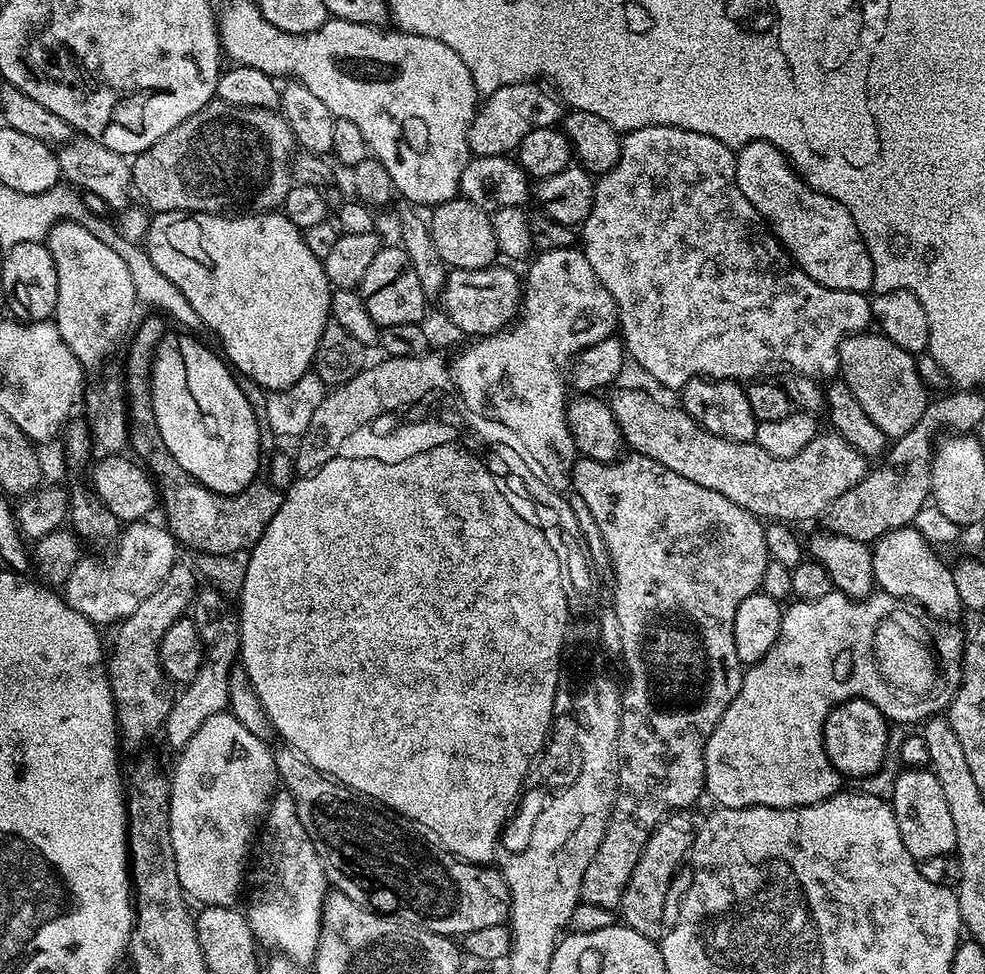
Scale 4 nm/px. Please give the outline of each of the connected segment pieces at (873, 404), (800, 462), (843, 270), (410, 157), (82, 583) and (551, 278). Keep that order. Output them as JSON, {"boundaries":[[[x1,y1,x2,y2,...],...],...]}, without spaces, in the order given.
{"boundaries":[[[856,333,843,340,839,348,839,373,867,417,882,430,884,436,895,440,918,424,930,400,926,398,926,388,916,364,917,357,894,345,883,334,870,333]],[[620,388,610,399,610,407,620,427,620,434,625,445,646,458,654,458,654,462,662,462,670,470,682,474,682,478,690,478,690,482,698,482,698,486,706,486,710,490,718,490,718,494,726,494,730,502,738,502,755,516,769,518,771,521,793,522,792,520,819,521,834,501,842,498,846,490,850,490,869,471,869,461,846,438,835,430,817,434,794,458,774,458,762,446,754,442,740,444,737,440,727,440,707,432,690,414,686,414,679,406,667,408,659,404,652,396,639,392,636,388]],[[765,140,745,144,736,152,736,181,742,194,746,194,746,202,750,202,750,206,760,211,768,227,774,230,776,239,784,245,785,252,796,261,799,271,810,274,814,282,822,282,822,286,834,290,865,294,873,291,874,265,864,236,858,230,850,210,846,210,846,206,842,206,834,198,815,192,792,167,783,152,779,152,773,144]],[[259,7,253,12,232,12,232,20,218,20,220,47,223,55,232,59,229,61,254,66,254,70,262,70,273,78,288,76,284,78,291,78,313,92,333,116,355,122,366,138,369,153,386,166,393,189,399,195,401,192,409,205,419,205,419,200,457,199,462,170,470,159,468,131,478,107,474,78,466,70,466,62,446,42,413,32,384,31,388,30,329,18,317,32,295,36,278,30,278,26,270,26]],[[131,521,122,529,114,545,114,557,107,563,82,558,62,586,68,607,97,626,119,623,138,608,162,584,177,563,178,545,167,527,150,521]],[[552,248,544,252,528,268,528,277,522,280,522,307,518,319,492,336,473,339,465,352,456,356,450,364,455,391,460,392,462,404,473,417,484,422,497,420,504,428,509,428,520,439,519,447,523,455,544,476,551,474,551,481,559,493,565,493,572,486,572,467,578,453,574,438,568,429,566,411,566,380,560,377,562,370,569,367,573,357,584,348,611,337,618,328,618,313,614,298,602,286,594,274,590,262,583,251,576,248]]]}

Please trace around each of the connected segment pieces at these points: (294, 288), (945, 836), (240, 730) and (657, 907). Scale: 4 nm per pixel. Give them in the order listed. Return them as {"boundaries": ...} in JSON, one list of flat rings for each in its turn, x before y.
{"boundaries":[[[283,211,253,212,251,214,221,214,219,212,157,212,149,219,148,234,142,241,144,251,148,253,150,261,170,280,178,286,178,290,186,296,186,300,194,308,209,332,217,335,219,347,224,347,223,355,227,363,241,376,248,376,258,386,269,393,285,391,292,388,299,379,310,372,312,359,318,350,318,338,322,338,322,330,330,322,332,310,333,289,330,287,324,265,314,254,310,254,304,241,301,228,294,226,290,218,284,216]],[[909,768,901,773,892,784,890,803,906,850,910,850,918,862,935,856,952,856,956,850,954,818,950,818,950,806,946,806,946,797,942,794,942,786,938,786,938,778,924,768]],[[225,710,208,716,206,722,202,722,202,726,198,726,198,730,194,734,194,738,190,738,190,742,186,742,186,746,179,749,176,760,176,769,170,772,170,791,168,794,168,805,170,806,170,838,174,842,174,862,178,866,178,882,184,888,185,897,197,900,200,906,222,906,223,908,231,908,237,902,236,895,241,895,242,884,240,888,240,879,245,879,246,868,240,863,248,856,248,847,253,847,254,837,257,835,258,829,261,827,264,819,264,813,268,810,268,805,272,802,272,797,278,788,278,777,276,775,276,763,272,757,273,749,269,747,265,741,254,738,254,734,250,734,250,730,245,730,242,722,238,722,238,718,234,718,232,713]],[[669,815,656,829,650,834,646,846,642,850,642,858,638,858,638,866,634,866,634,874,630,874,630,882,626,882,626,890,622,894,622,902,618,909,619,919,627,924,629,928,638,930,646,938,659,941,666,931,666,920,664,924,664,911,668,908,668,891,672,888,672,879,676,876,676,871,680,868,680,863,685,863,689,855,694,839,694,824,687,820,687,815]]]}

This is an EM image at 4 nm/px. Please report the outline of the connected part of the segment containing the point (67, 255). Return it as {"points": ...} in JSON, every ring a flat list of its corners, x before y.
{"points":[[64,220,53,225,47,235,46,243,58,273,58,302,54,323,74,358,78,358,78,362,85,370,91,370,107,358,108,351,116,344,116,339,123,334,124,324,133,323,132,312,128,309,128,300,135,301,136,294,130,272,124,267,117,249,104,244,87,228,78,227,75,221]]}

